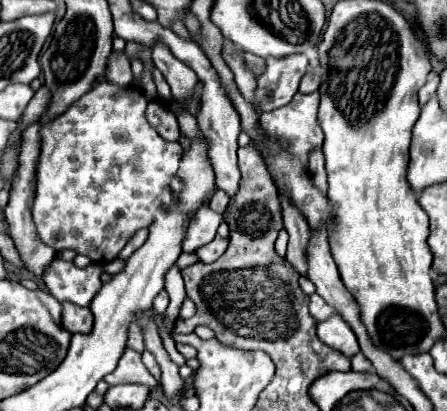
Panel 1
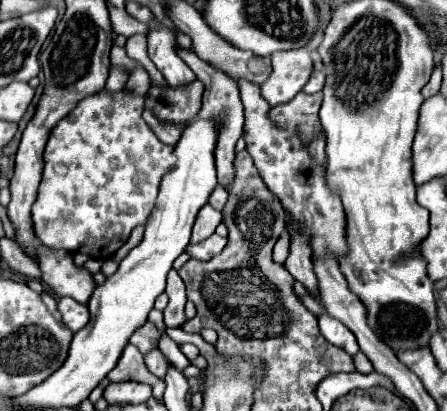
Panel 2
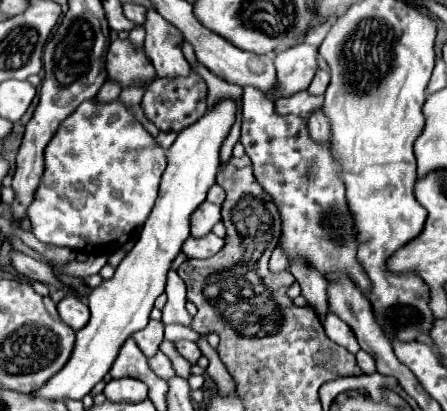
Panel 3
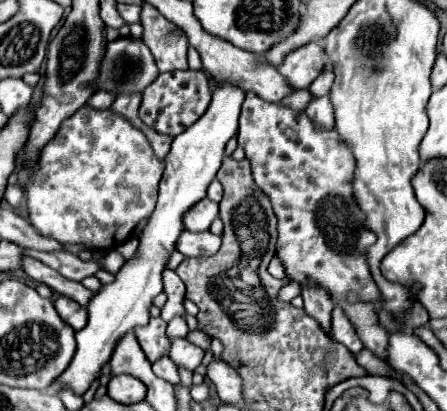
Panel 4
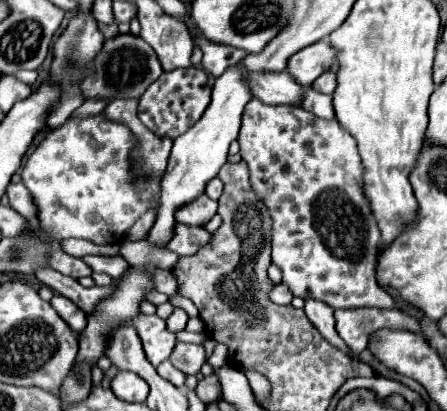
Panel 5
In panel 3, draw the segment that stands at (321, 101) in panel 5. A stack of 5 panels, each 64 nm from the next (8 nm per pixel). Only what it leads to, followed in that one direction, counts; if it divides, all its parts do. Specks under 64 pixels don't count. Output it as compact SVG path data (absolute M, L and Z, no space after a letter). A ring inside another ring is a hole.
M318 110L316 114L310 116L310 120L308 120L308 130L310 130L310 136L312 136L314 142L318 142L318 144L328 144L328 140L330 140L328 120L324 120L322 110Z

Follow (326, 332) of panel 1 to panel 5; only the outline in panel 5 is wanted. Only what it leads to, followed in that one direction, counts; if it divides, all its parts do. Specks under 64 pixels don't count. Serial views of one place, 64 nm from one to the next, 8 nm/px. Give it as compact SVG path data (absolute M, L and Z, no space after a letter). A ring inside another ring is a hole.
M338 308L334 310L336 332L346 342L346 346L358 356L368 346L368 336L382 329L412 330L414 334L424 334L420 324L412 322L400 310L380 310L380 308Z

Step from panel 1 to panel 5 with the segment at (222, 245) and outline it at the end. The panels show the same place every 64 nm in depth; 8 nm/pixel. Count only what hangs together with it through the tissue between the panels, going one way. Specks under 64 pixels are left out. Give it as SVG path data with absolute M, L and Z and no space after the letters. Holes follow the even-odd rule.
M186 224L176 226L176 236L168 242L168 250L178 256L192 256L206 244L212 244L212 234L204 228L188 228Z

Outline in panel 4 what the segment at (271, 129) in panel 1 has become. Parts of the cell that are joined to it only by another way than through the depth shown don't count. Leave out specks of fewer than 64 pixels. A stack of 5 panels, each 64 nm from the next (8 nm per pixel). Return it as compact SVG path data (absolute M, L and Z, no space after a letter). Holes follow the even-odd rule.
M296 90L290 96L286 96L280 104L288 106L288 108L292 108L296 112L304 112L304 108L310 104L310 100L312 100L312 94L308 90Z

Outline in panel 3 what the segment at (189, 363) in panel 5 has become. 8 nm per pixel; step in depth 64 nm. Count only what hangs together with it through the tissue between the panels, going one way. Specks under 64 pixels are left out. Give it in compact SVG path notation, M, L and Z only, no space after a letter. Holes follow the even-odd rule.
M180 340L180 342L176 342L176 348L178 348L178 352L180 352L190 364L196 364L196 360L200 358L200 348L198 348L194 342Z

